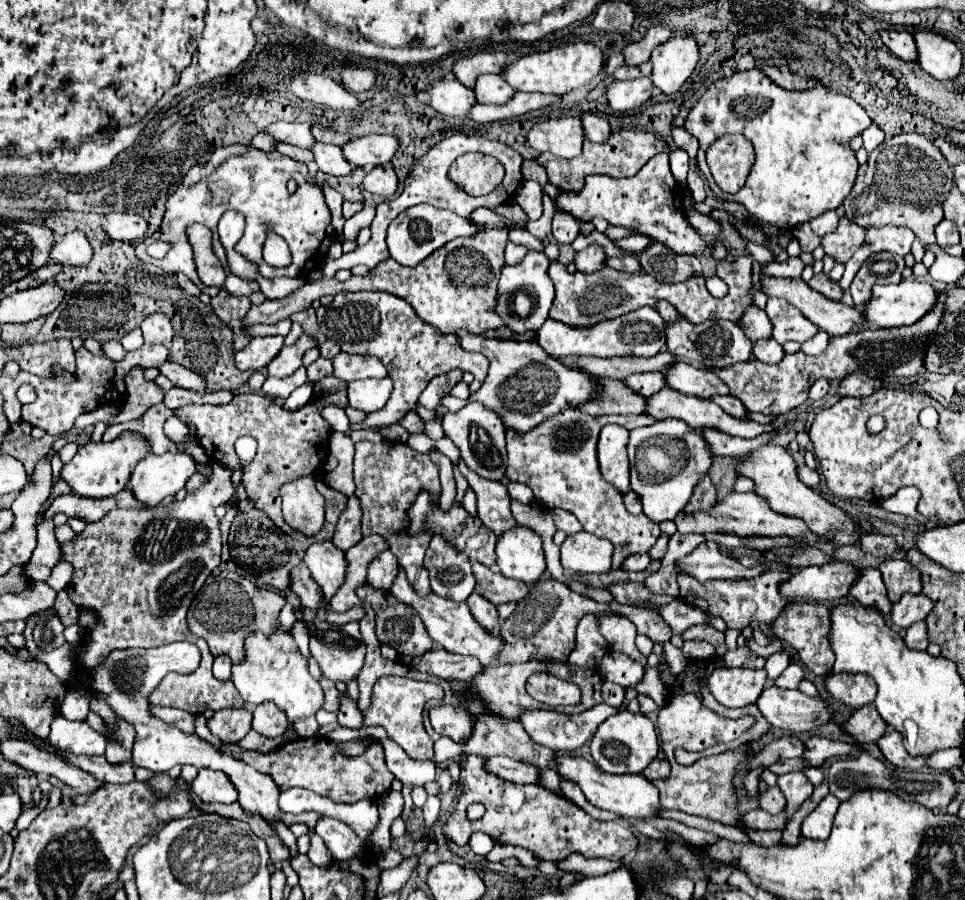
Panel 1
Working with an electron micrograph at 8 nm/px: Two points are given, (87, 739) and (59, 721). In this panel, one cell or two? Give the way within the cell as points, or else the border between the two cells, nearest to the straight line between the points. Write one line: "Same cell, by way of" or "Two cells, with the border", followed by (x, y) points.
Same cell, by way of (70, 734)

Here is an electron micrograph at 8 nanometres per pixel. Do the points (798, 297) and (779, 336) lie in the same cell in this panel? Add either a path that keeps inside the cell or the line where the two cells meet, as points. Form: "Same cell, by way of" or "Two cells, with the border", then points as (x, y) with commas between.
Two cells, with the border (768, 298), (785, 299), (793, 307), (799, 309), (820, 330)

